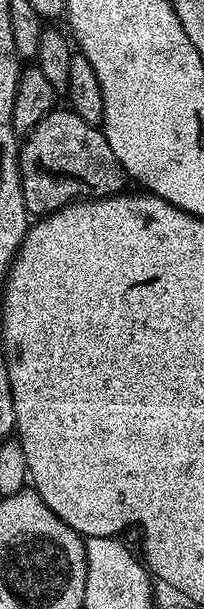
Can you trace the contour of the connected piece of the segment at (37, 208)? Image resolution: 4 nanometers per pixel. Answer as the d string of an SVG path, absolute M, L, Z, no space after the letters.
M66 106L55 107L53 112L40 118L40 122L36 122L32 131L25 133L18 150L18 173L22 179L22 193L27 213L34 218L41 218L51 212L57 212L65 204L74 203L75 194L113 196L121 193L128 183L122 164L116 158L116 154L112 154L112 146L108 146L105 131L101 127L84 122L84 118L80 118Z

